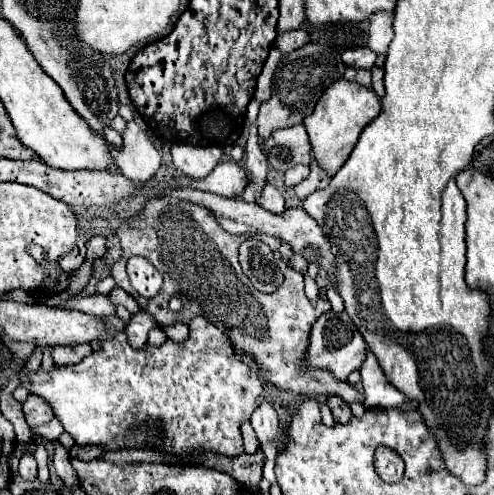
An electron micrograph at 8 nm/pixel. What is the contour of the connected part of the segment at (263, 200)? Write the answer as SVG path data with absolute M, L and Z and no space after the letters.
M267 183L261 189L261 193L259 193L259 197L257 197L255 203L261 205L261 207L265 207L271 213L283 213L285 211L285 199L279 193L279 189L275 185L271 185L271 183Z

